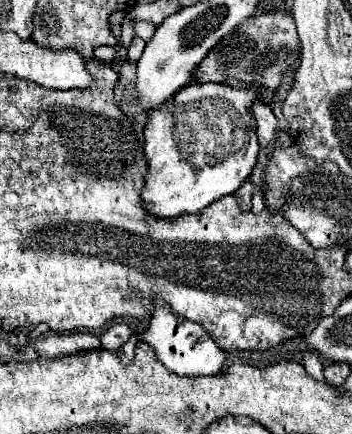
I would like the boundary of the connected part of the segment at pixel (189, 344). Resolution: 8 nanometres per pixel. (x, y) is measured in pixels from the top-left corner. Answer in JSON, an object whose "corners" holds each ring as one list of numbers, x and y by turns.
{"corners":[[154,297,152,299,152,317,150,323,144,331,134,333,132,339,134,341,144,341,152,347,152,351,156,353,158,361,174,371,176,375,190,375,190,377,198,377,198,375,216,375,222,371,224,363,226,363,226,353,212,341,212,337,206,333,206,329,202,329,202,325,190,321,190,319,178,319,178,315,170,309,170,305,166,301,162,301,162,297]]}

